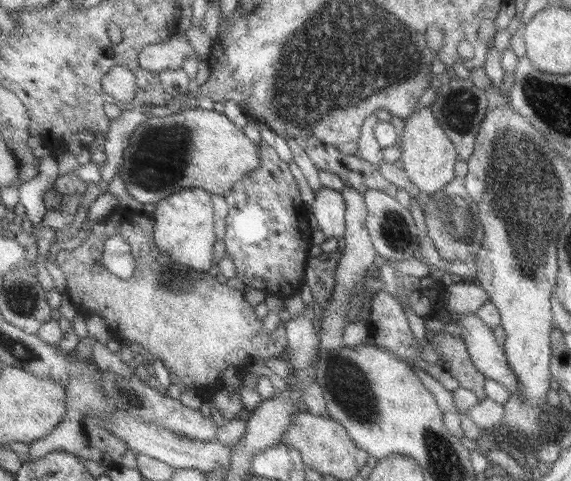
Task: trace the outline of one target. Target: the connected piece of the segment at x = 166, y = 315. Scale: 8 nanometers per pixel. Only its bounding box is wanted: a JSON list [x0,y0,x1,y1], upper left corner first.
[56,207,287,394]

